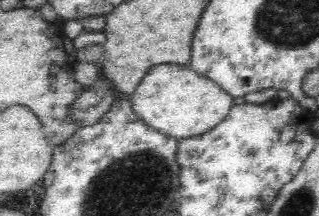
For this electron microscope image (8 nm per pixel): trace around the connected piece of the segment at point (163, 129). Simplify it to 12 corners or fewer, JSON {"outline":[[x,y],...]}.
{"outline":[[180,66],[127,96],[147,130],[177,142],[222,122],[233,99]]}

